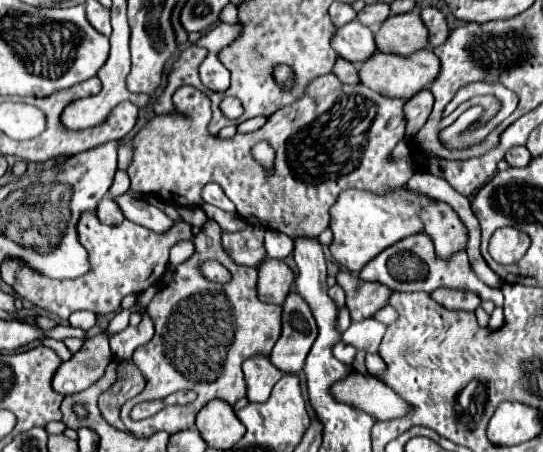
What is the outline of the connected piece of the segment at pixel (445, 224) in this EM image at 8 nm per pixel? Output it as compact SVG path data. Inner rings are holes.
M405 186L391 188L383 196L355 188L345 190L341 192L341 198L337 198L329 214L329 228L333 230L333 242L329 246L331 254L341 268L347 268L355 274L361 272L361 268L387 246L417 232L429 234L437 256L443 260L449 260L455 252L465 250L469 238L469 232L465 232L465 224L461 224L459 214L453 208L449 208L449 204L429 200L427 196L409 196L409 190Z

